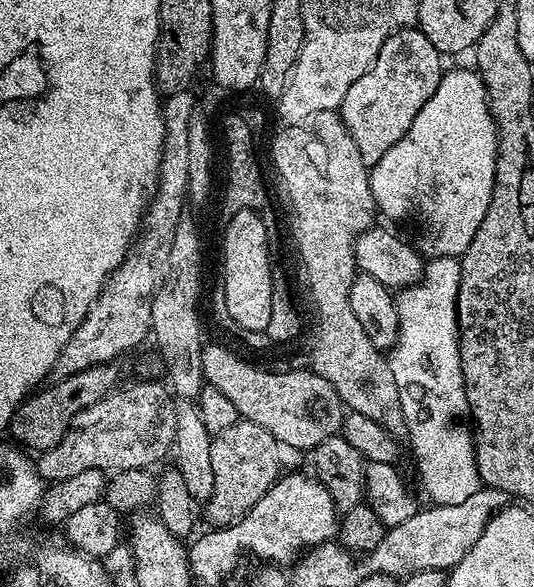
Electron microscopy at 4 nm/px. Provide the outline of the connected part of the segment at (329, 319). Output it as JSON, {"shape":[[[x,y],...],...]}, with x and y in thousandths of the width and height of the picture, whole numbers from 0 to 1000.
{"shape":[[[631,189],[584,194],[522,220],[506,245],[504,278],[509,286],[528,286],[528,298],[519,303],[524,320],[543,320],[541,330],[551,334],[551,361],[558,361],[558,416],[566,416],[566,436],[573,436],[573,457],[581,457],[573,470],[581,470],[581,491],[588,491],[588,511],[596,511],[596,560],[588,566],[579,625],[599,637],[599,644],[622,651],[629,671],[637,671],[654,700],[697,712],[697,719],[740,746],[758,744],[760,714],[749,664],[742,658],[742,637],[734,637],[728,612],[689,579],[689,571],[682,569],[680,557],[659,535],[659,521],[652,521],[652,494],[667,468],[663,407],[693,388],[704,370],[689,283],[682,269],[674,269],[674,256],[667,256],[667,242],[659,242],[659,228],[652,228],[648,210]]]}

